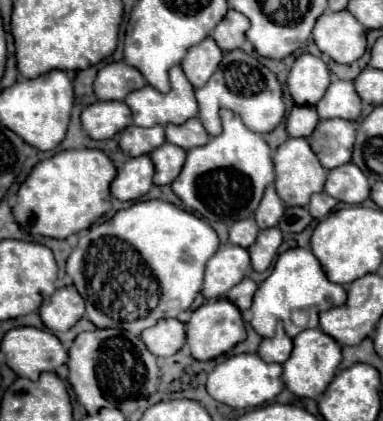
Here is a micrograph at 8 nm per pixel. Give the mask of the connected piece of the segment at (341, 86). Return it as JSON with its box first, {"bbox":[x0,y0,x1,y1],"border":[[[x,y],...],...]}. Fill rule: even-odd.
{"bbox":[316,80,360,120],"border":[[[332,80],[326,96],[316,104],[318,116],[326,118],[344,118],[356,120],[360,116],[360,98],[354,90],[354,82]]]}

